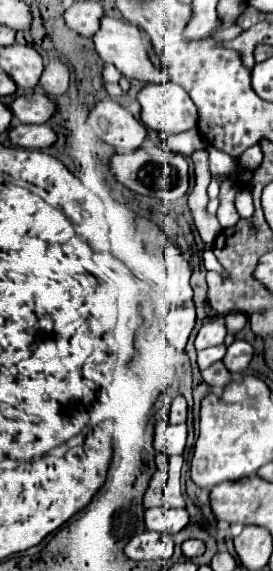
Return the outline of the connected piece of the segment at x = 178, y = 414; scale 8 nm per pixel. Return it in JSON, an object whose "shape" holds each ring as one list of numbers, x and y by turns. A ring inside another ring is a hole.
{"shape":[[179,395,171,403,171,423,185,423,187,421,187,401]]}

